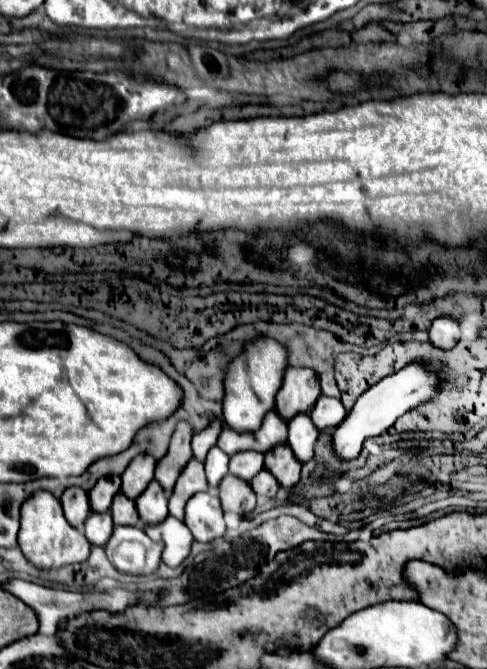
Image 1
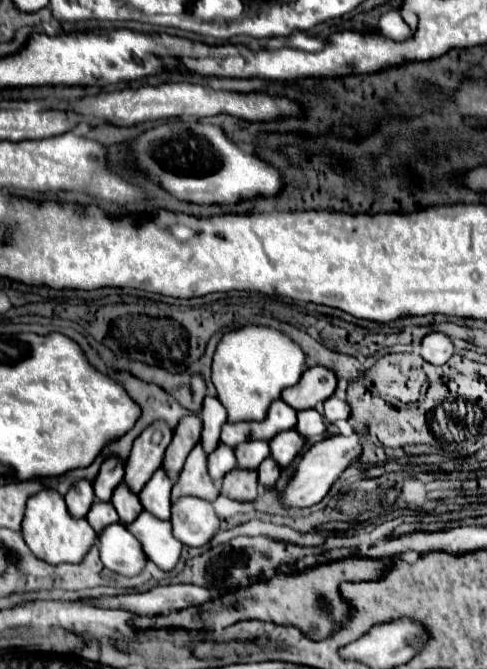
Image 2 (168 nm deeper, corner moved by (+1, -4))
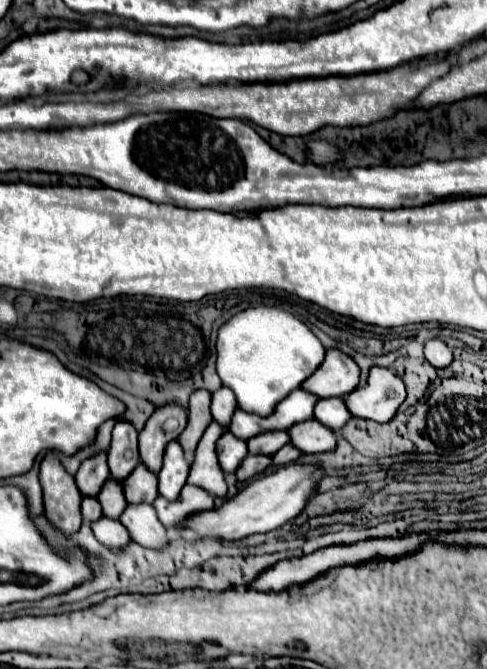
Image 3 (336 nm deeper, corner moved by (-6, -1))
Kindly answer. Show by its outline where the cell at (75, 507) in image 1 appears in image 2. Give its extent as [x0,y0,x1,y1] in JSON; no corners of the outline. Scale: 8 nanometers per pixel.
[63,480,95,518]

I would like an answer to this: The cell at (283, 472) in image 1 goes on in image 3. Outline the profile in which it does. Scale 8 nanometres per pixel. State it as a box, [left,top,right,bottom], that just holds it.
[288,419,336,453]

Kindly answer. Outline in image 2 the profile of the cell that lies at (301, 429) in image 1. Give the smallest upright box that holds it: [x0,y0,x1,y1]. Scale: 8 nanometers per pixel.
[295,410,325,438]

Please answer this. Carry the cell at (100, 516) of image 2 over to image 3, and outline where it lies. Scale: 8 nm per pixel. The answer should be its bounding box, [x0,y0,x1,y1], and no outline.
[98,479,128,519]

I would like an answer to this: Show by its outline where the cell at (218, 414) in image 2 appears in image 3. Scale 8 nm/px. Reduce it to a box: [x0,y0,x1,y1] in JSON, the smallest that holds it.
[212,387,238,427]

